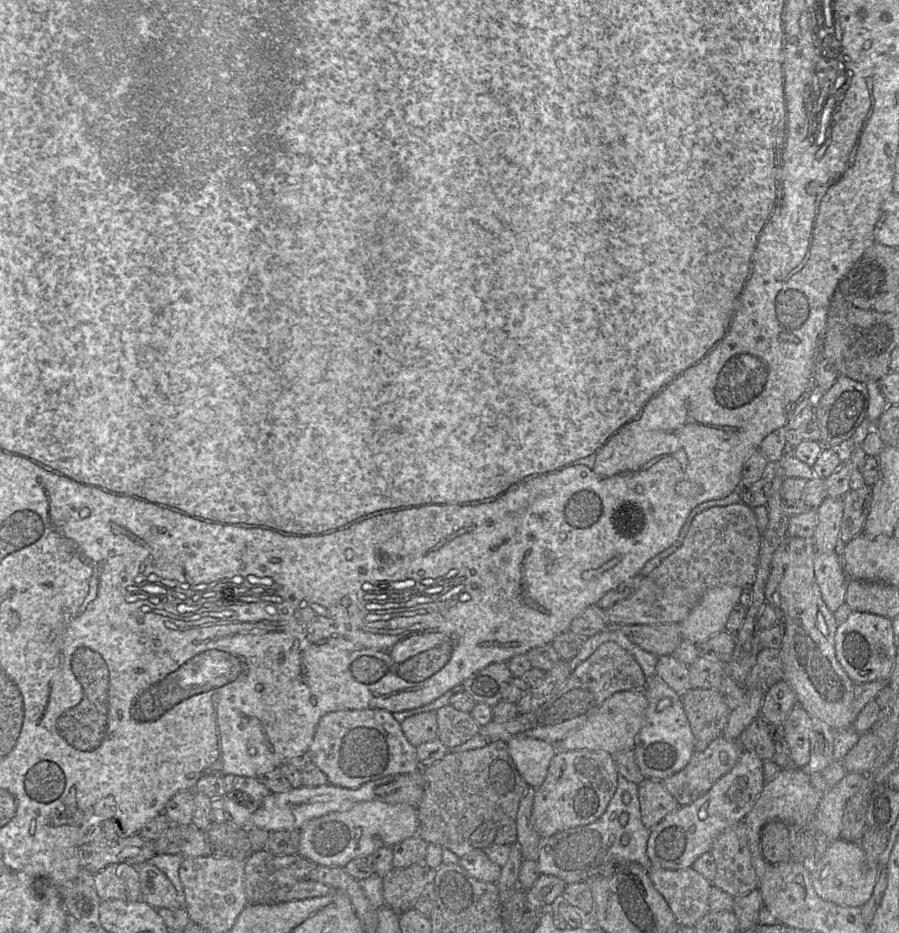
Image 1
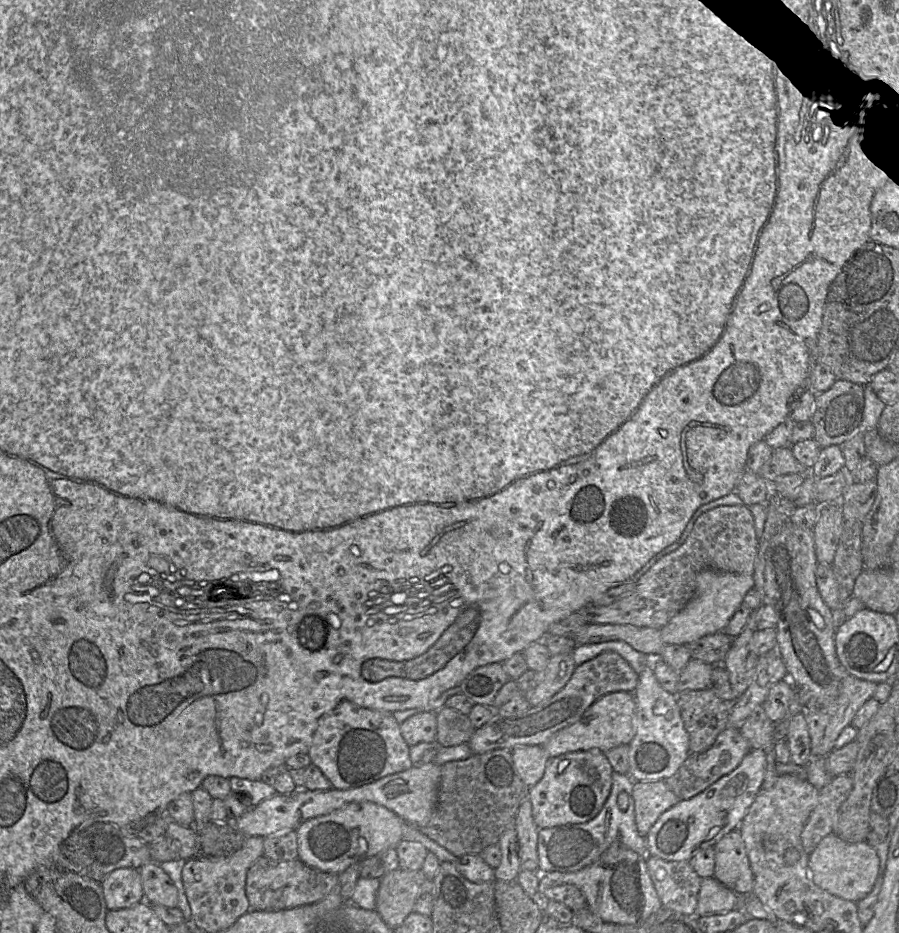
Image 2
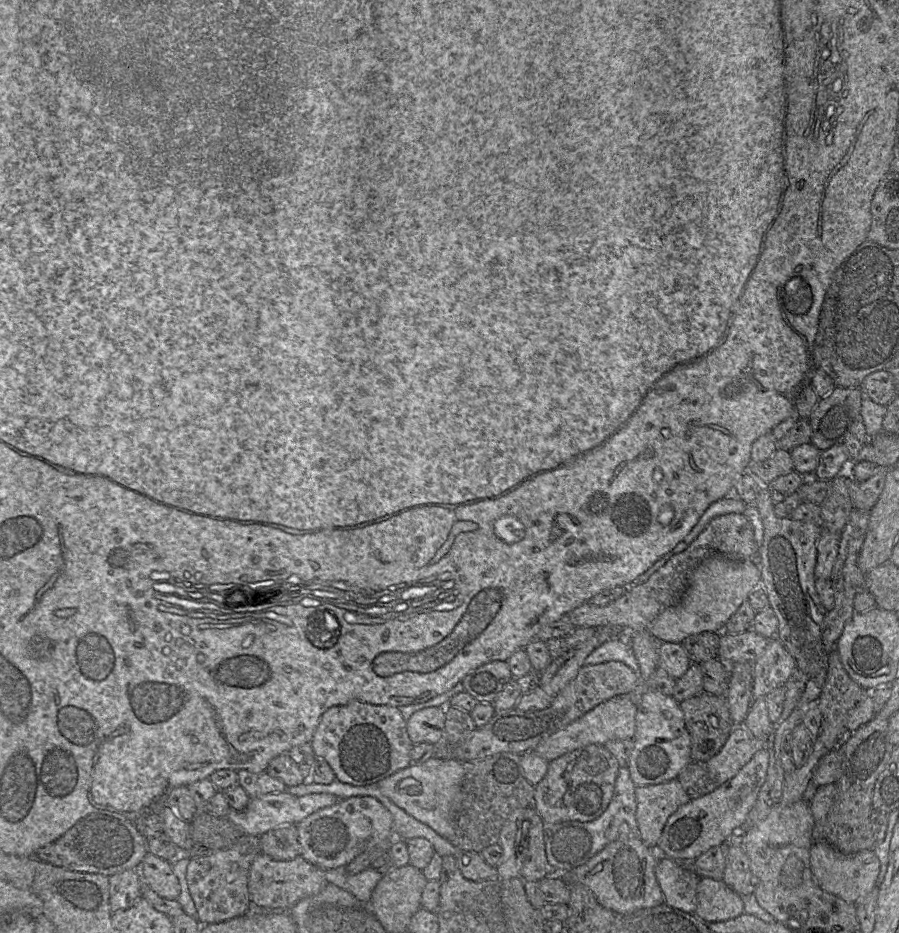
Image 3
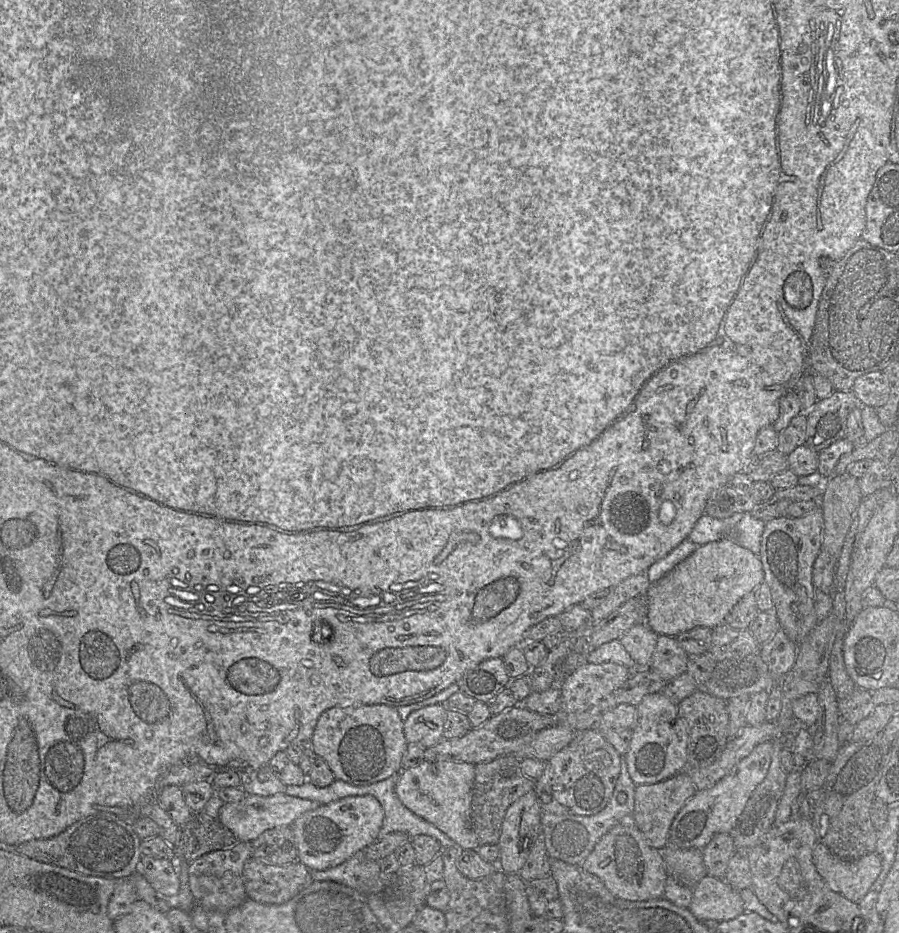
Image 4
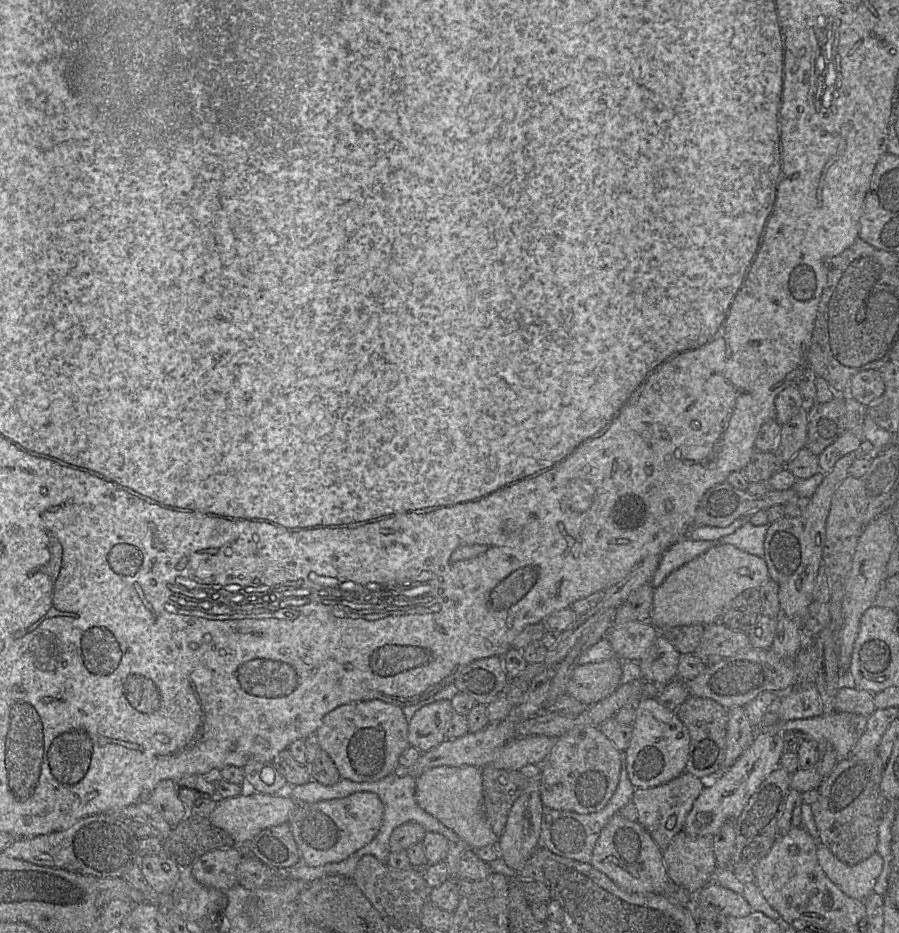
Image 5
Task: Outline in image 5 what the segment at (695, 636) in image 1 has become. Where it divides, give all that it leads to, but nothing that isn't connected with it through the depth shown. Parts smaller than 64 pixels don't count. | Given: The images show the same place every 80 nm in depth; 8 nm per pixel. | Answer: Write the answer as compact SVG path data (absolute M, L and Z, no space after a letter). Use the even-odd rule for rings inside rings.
M730 544L716 545L673 571L654 589L650 622L658 630L693 624L710 625L722 617L735 597L748 589L761 587L769 579L764 557Z

